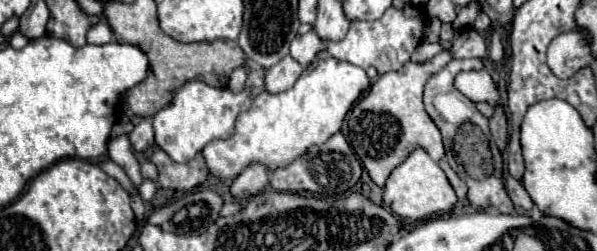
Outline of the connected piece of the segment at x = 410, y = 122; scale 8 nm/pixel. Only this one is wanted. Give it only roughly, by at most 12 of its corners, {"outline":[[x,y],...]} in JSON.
{"outline":[[451,54],[381,74],[351,110],[351,146],[375,184],[441,132],[423,88]]}

